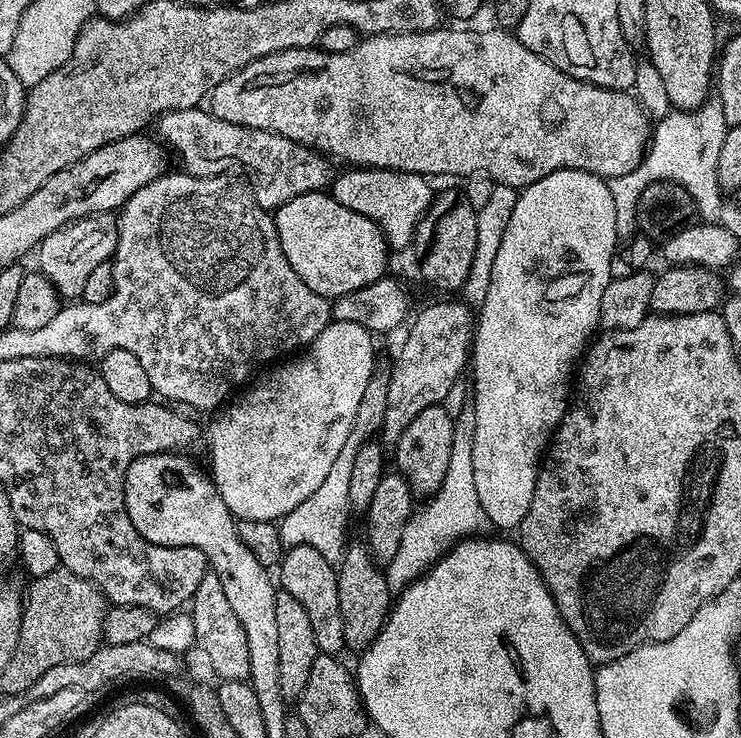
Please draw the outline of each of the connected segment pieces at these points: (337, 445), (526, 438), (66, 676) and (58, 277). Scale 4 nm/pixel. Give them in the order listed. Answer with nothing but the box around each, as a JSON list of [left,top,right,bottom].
[[206,320,377,522],[470,168,618,529],[26,640,181,701],[39,212,118,302]]

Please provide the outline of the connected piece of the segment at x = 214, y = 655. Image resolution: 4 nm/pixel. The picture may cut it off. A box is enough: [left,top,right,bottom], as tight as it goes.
[190,570,250,680]

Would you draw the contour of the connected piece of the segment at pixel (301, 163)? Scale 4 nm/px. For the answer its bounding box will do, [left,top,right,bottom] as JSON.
[154,106,333,210]

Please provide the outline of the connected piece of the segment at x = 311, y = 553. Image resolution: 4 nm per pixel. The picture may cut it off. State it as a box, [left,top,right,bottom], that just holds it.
[278,545,345,654]

